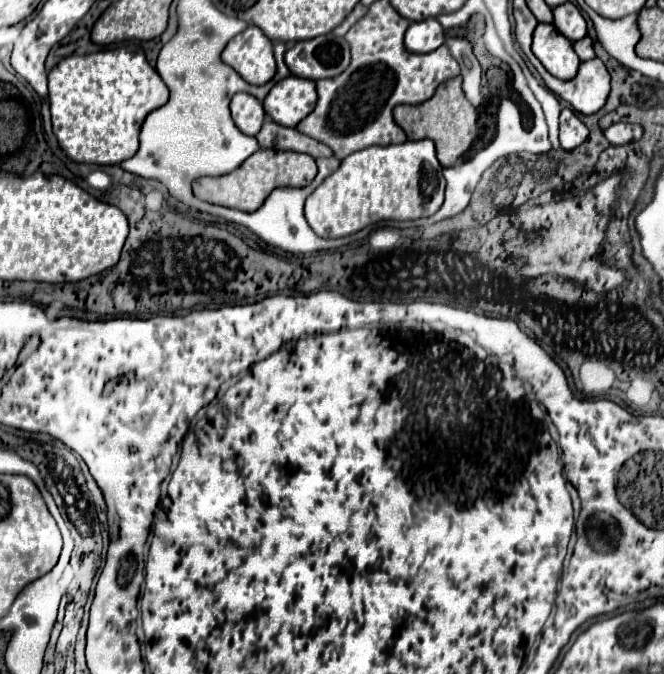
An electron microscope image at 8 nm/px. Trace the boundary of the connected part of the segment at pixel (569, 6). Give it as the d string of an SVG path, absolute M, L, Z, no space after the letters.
M564 2L564 4L556 6L552 12L554 12L554 26L558 28L560 34L564 34L572 42L584 38L586 20L572 2Z

